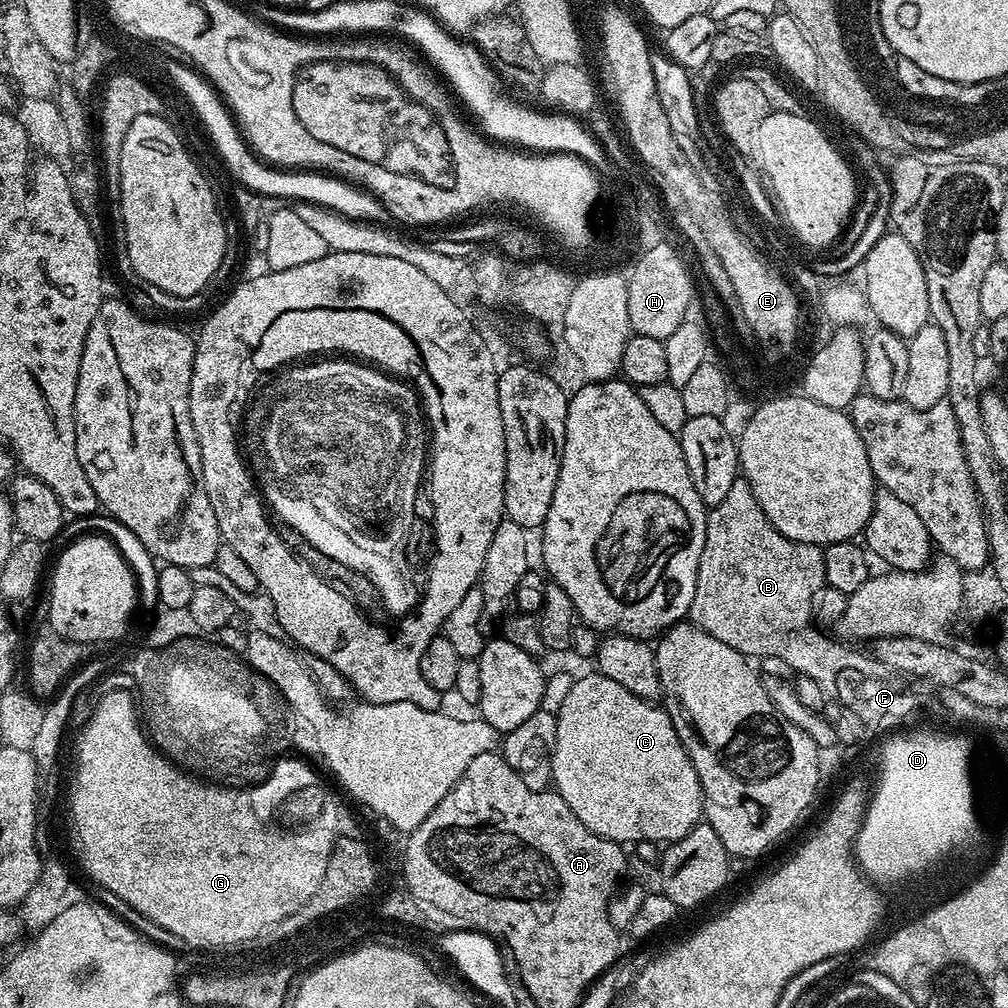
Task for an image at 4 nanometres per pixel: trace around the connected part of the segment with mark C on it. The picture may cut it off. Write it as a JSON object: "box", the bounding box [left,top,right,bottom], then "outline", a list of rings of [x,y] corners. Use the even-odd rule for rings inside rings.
{"box":[552,674,704,846],"outline":[[[593,674],[593,676],[584,676],[581,680],[578,678],[572,680],[569,694],[558,705],[556,725],[558,726],[558,738],[552,755],[552,784],[555,791],[559,792],[560,797],[566,802],[566,806],[570,806],[570,810],[574,810],[578,822],[582,822],[582,826],[586,826],[586,830],[607,840],[612,840],[618,845],[632,846],[641,840],[653,842],[681,840],[683,836],[690,834],[694,825],[701,823],[704,814],[704,791],[698,782],[694,762],[690,762],[676,733],[675,724],[659,703],[644,700],[638,694],[632,694],[630,690],[626,690],[626,686],[618,686],[618,682],[614,682],[610,678]]]}

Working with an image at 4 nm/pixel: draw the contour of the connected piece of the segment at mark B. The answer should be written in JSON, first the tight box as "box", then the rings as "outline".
{"box":[688,478,836,694],"outline":[[[737,478],[726,498],[708,508],[706,542],[698,562],[694,602],[688,611],[691,623],[714,634],[718,642],[734,646],[734,650],[746,657],[782,658],[792,667],[793,673],[814,678],[825,693],[831,694],[836,689],[836,676],[828,672],[828,647],[833,637],[828,634],[812,636],[812,596],[823,587],[824,548],[818,544],[794,542],[781,534],[770,518],[766,518],[762,506],[758,506],[758,498],[754,498],[754,490],[750,490],[748,480]]]}

